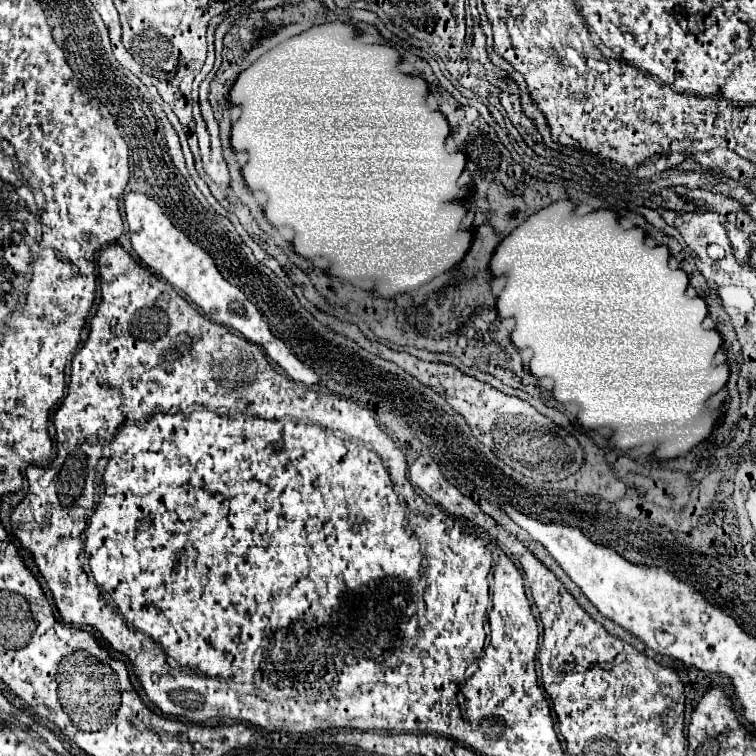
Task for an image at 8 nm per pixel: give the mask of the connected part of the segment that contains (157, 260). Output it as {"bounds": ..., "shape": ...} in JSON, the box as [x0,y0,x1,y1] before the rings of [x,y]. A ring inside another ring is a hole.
{"bounds":[124,192,318,386],"shape":[[[130,192],[124,196],[124,212],[126,212],[128,228],[130,228],[132,248],[140,256],[140,260],[146,268],[150,268],[156,276],[164,278],[176,290],[186,294],[198,308],[202,308],[206,318],[210,318],[222,326],[228,326],[230,330],[240,332],[246,340],[250,340],[250,342],[258,344],[262,350],[266,350],[266,356],[276,366],[280,366],[294,382],[304,384],[304,386],[312,386],[314,382],[318,382],[318,376],[314,374],[314,370],[304,366],[296,356],[292,356],[292,352],[286,348],[286,344],[270,332],[262,314],[247,296],[239,288],[232,286],[216,270],[212,256],[208,252],[204,252],[198,244],[190,242],[186,238],[186,234],[180,234],[180,230],[168,220],[168,216],[162,212],[162,208],[152,198]]]}

